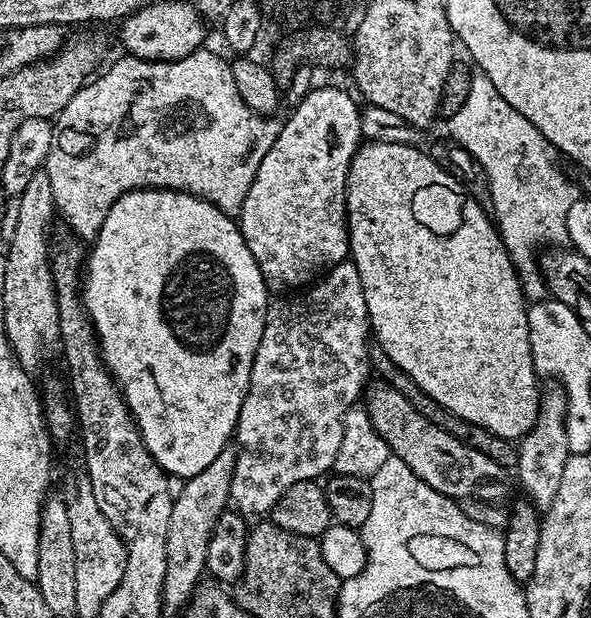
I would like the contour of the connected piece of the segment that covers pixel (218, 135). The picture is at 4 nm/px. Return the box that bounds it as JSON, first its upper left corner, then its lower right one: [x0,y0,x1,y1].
[45,49,281,241]

